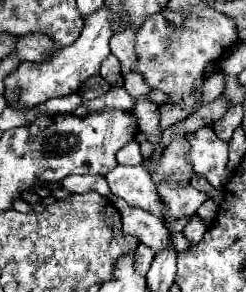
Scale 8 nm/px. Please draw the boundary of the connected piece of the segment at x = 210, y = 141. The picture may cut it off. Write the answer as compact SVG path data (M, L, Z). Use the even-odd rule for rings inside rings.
M199 128L193 134L187 134L191 146L187 160L193 166L195 174L207 178L209 184L225 184L229 178L227 172L227 144L213 134L213 128Z

